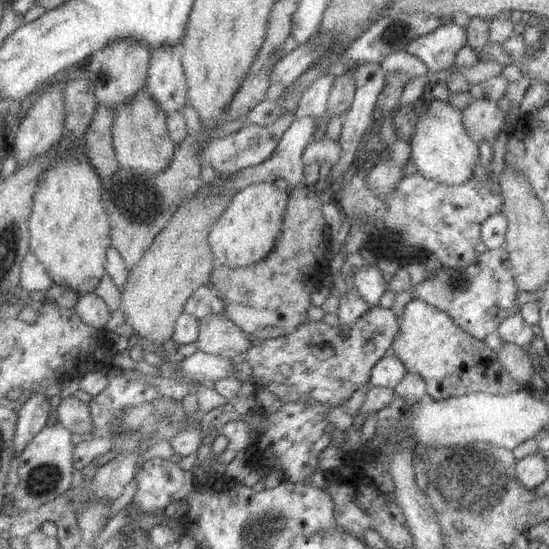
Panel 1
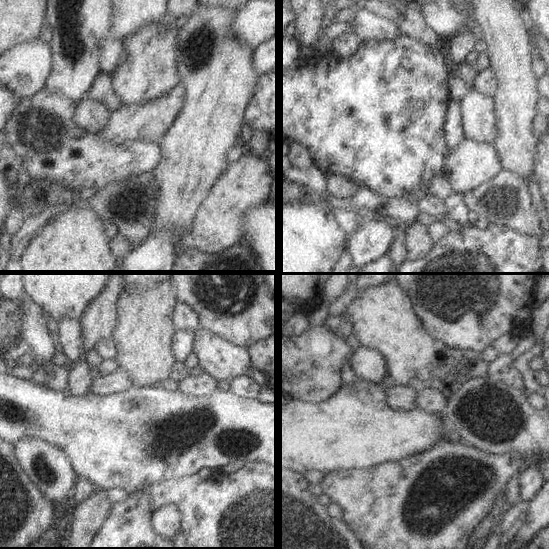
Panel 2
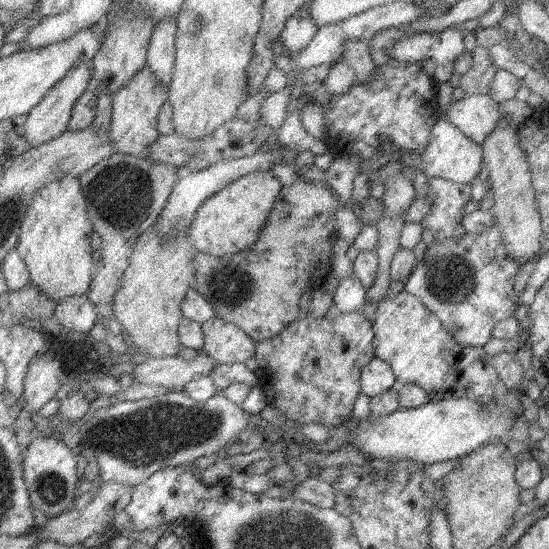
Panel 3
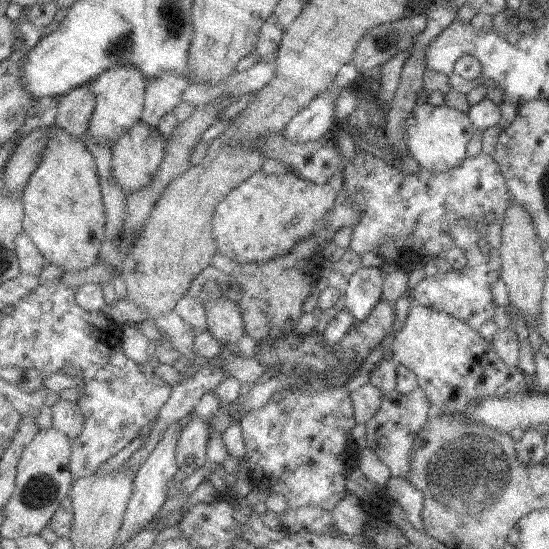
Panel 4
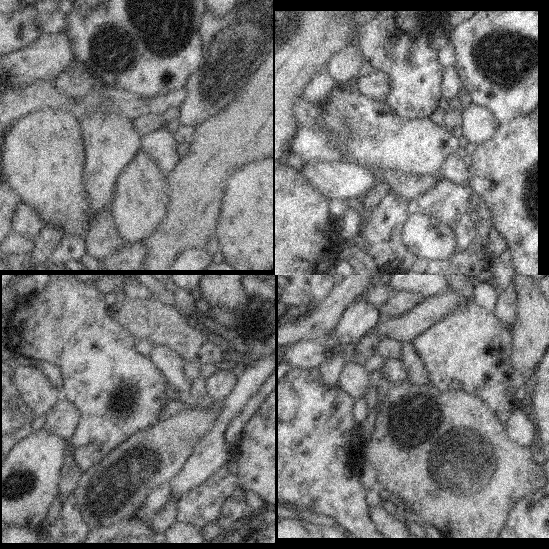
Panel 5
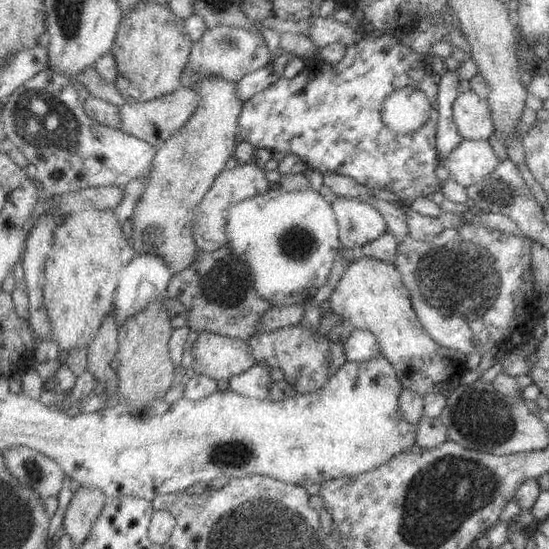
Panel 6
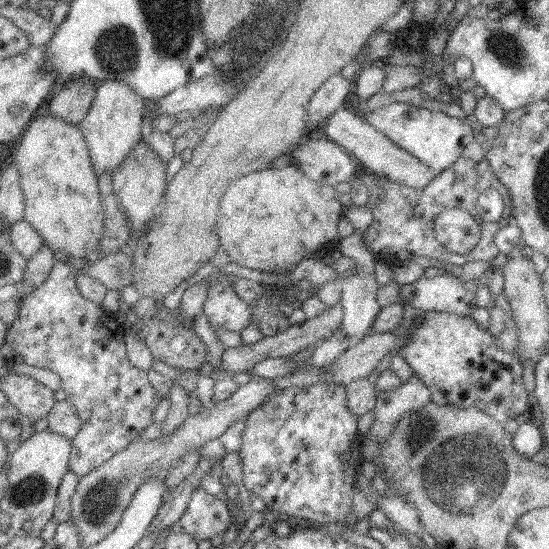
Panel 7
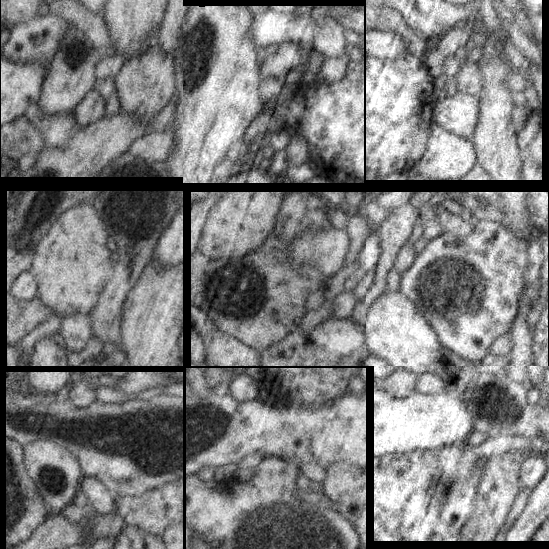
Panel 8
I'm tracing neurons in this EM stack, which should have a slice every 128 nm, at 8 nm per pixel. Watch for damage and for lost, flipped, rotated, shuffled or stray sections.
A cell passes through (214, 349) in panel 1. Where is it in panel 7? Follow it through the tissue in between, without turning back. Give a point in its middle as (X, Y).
(225, 308)

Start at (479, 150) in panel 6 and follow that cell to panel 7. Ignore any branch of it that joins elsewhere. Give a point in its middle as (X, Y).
(436, 138)

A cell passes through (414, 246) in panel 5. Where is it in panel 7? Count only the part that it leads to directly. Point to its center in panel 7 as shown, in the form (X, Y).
(459, 231)

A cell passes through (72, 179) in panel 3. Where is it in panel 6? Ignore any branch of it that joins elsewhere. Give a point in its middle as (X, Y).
(81, 286)

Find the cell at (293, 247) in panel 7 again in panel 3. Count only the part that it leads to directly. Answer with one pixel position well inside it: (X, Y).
(230, 223)

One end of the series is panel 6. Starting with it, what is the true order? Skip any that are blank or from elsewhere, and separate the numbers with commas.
6, 2, 8, 3, 1, 4, 7, 5

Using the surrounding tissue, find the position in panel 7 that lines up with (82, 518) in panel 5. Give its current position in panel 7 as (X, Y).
(81, 525)

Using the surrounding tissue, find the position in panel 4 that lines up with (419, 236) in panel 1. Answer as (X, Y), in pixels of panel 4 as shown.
(420, 230)

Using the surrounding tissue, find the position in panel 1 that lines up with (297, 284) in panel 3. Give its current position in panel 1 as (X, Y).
(298, 288)

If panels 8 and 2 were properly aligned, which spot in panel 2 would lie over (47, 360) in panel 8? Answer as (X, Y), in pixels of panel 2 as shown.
(43, 350)

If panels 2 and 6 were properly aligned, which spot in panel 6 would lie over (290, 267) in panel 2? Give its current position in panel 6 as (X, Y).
(284, 255)

